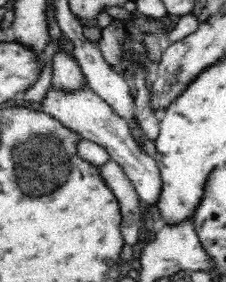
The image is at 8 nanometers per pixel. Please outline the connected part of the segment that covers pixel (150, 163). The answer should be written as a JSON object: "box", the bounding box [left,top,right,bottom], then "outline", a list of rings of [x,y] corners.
{"box":[37,86,162,208],"outline":[[[90,86],[79,92],[56,92],[49,89],[46,97],[37,106],[43,112],[62,122],[66,128],[78,133],[82,138],[89,139],[101,145],[108,153],[110,161],[114,161],[123,170],[125,177],[132,182],[141,202],[149,208],[155,208],[162,190],[160,171],[156,161],[147,154],[137,142],[131,131],[131,126],[120,117],[100,96],[96,95]]]}

